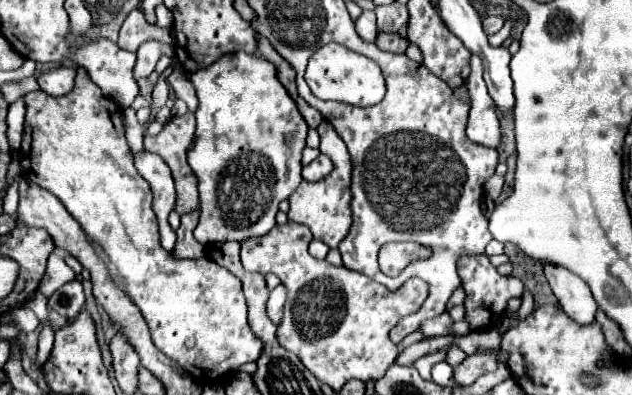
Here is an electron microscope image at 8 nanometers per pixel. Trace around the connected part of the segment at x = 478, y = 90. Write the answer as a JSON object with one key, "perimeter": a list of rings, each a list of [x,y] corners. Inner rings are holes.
{"perimeter":[[[480,57],[470,59],[470,77],[466,79],[468,99],[470,99],[470,115],[466,125],[466,135],[474,143],[486,147],[500,145],[500,125],[496,117],[496,105],[486,91],[486,83],[482,79],[482,61]]]}

